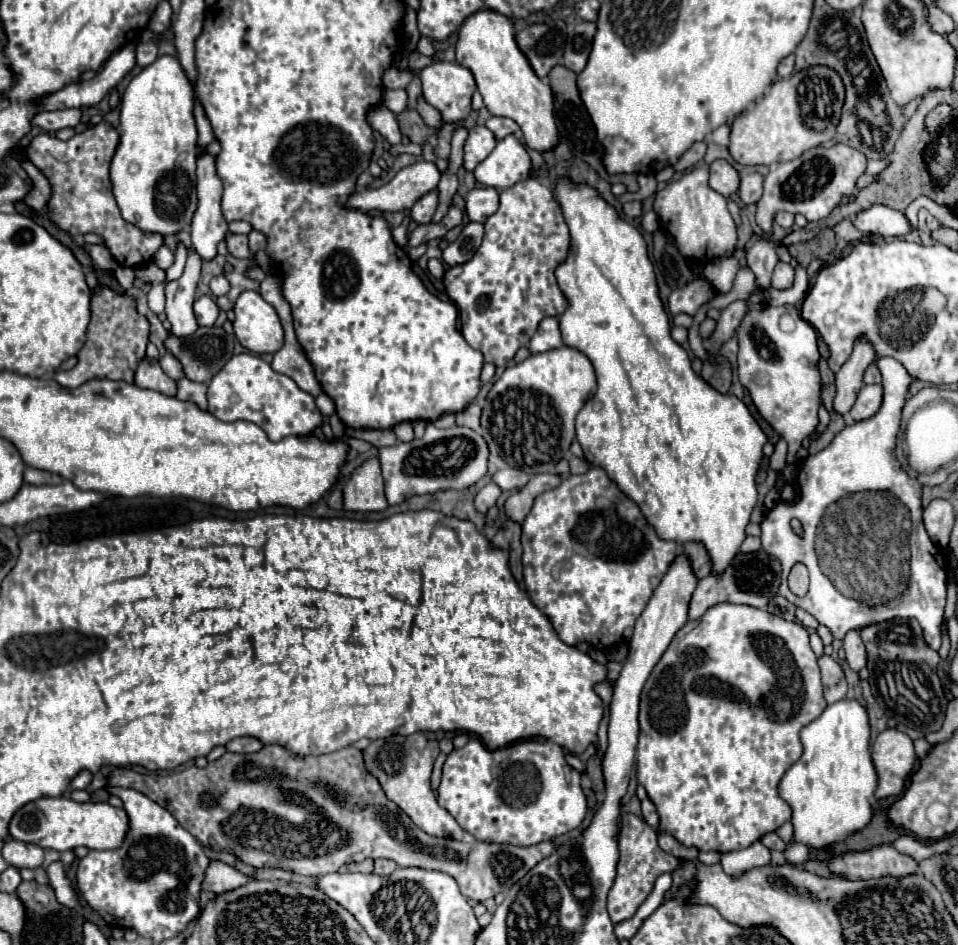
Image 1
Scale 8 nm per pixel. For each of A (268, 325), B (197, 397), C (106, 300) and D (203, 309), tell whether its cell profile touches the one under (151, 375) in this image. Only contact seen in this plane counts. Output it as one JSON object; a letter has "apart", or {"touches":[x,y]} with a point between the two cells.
{"A":"apart","B":{"touches":[177,388]},"C":{"touches":[137,368]},"D":"apart"}

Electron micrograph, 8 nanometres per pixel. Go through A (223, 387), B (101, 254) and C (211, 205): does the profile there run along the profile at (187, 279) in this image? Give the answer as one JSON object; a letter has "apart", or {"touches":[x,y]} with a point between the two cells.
{"A":"apart","B":"apart","C":{"touches":[197,252]}}

